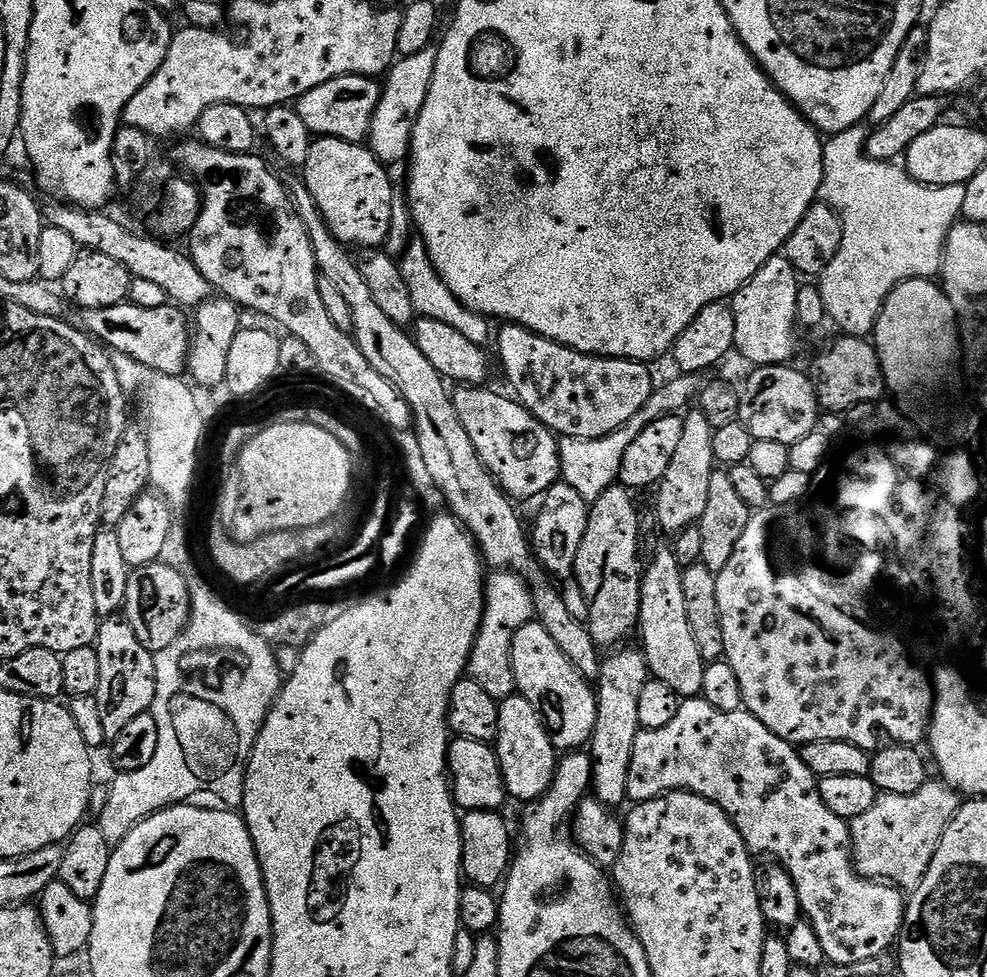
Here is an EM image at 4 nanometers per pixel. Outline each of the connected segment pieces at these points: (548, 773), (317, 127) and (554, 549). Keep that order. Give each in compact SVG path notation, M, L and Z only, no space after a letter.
M522 695L499 701L498 734L494 741L496 757L502 766L502 778L509 797L514 801L535 802L548 791L556 776L558 753L548 737L548 727L540 712Z
M339 76L330 82L322 82L322 86L314 86L314 90L310 90L305 96L301 96L299 100L295 101L294 107L296 113L302 118L302 122L306 122L313 137L333 136L351 144L364 144L368 139L374 110L378 108L381 87L381 81L370 76Z
M557 481L544 492L539 501L540 508L534 520L534 526L530 528L530 543L536 560L543 565L545 571L557 581L567 580L560 586L560 597L569 615L587 623L589 618L588 596L585 589L575 578L575 560L578 546L582 542L582 536L586 532L586 522L589 520L589 503L578 494L578 490L565 483Z

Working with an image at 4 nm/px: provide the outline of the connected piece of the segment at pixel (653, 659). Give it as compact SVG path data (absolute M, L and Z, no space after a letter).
M671 547L658 549L643 569L640 578L639 636L649 673L655 679L666 682L666 686L670 686L670 690L681 698L701 695L706 662L698 654L698 646L686 618L686 598L682 598L682 564Z

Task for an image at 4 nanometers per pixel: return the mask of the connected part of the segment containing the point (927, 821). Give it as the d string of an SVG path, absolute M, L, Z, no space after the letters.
M940 782L924 784L922 790L909 796L895 796L889 792L877 795L874 806L850 821L852 863L857 872L901 890L918 887L926 870L930 870L934 850L938 850L946 826L960 806L961 801Z

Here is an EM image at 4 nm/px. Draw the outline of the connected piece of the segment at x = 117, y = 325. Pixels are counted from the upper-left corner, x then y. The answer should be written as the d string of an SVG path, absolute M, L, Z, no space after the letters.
M125 302L105 308L87 309L83 313L85 324L83 327L101 345L110 344L113 351L129 355L158 372L177 376L185 371L189 357L190 320L183 314L185 315L179 307L171 303L162 304L157 308L143 308Z

